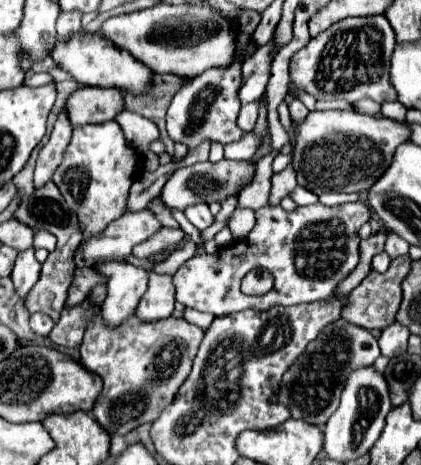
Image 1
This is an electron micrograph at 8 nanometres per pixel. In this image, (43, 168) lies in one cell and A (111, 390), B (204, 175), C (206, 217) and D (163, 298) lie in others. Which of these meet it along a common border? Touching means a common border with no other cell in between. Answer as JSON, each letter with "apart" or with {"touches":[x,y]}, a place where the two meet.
{"A":"apart","B":"apart","C":"apart","D":"apart"}

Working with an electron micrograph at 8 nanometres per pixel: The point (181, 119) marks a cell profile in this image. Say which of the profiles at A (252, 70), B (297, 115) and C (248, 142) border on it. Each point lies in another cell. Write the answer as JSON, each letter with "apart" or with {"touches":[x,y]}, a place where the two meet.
{"A":{"touches":[240,83]},"B":"apart","C":{"touches":[235,140]}}

